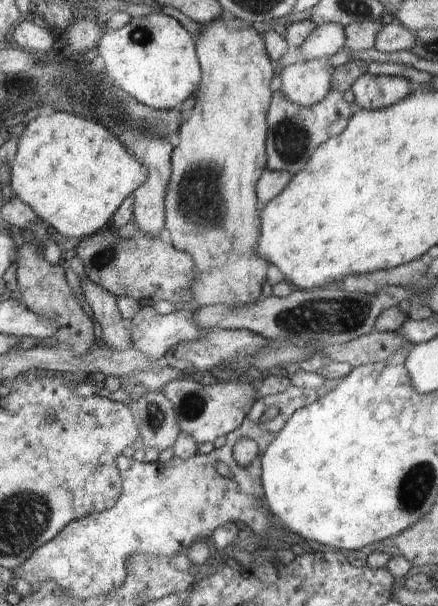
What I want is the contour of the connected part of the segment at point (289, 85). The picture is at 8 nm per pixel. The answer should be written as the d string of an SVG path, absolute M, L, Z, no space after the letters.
M327 58L292 64L280 72L281 92L289 102L310 107L332 90L334 67Z

